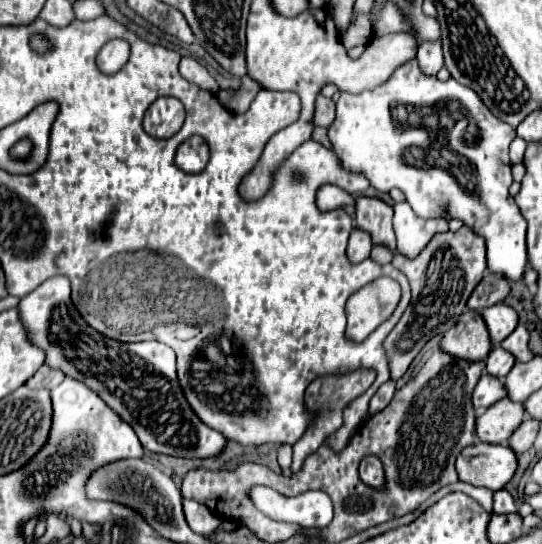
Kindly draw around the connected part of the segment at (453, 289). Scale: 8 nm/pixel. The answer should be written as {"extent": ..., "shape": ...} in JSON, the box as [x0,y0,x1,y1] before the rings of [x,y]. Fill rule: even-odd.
{"extent":[384,226,486,380],"shape":[[[462,226],[458,232],[438,234],[434,242],[430,242],[430,248],[424,248],[424,252],[420,252],[414,260],[406,260],[402,254],[396,254],[392,266],[404,272],[412,286],[410,306],[384,340],[390,378],[398,380],[430,338],[444,334],[458,322],[458,316],[466,308],[466,300],[486,272],[486,246],[474,230]]]}

